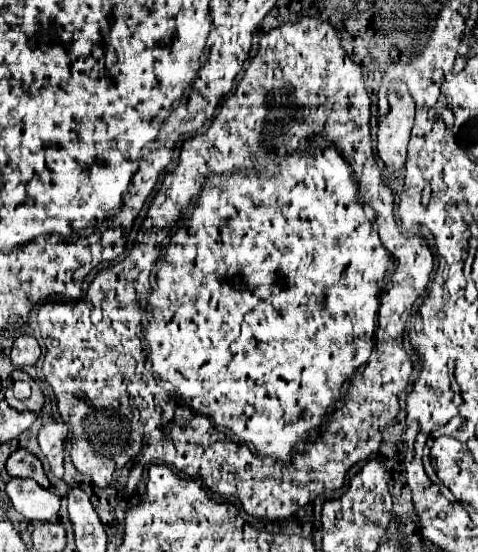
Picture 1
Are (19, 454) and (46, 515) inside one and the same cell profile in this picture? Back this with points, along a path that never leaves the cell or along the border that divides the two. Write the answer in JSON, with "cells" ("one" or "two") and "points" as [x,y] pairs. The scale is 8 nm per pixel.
{"cells":"two","points":[[11,477],[34,479],[34,481],[36,481],[36,483],[39,483],[42,487],[51,487]]}

